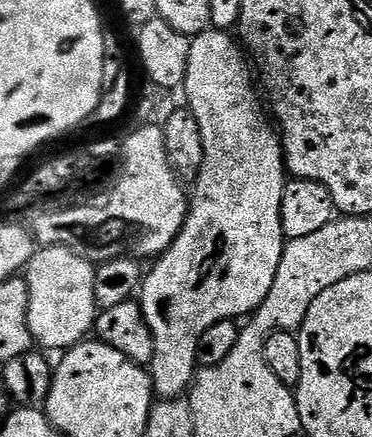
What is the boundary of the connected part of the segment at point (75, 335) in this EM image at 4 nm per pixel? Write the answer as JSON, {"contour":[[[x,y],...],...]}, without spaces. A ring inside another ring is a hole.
{"contour":[[[48,245],[35,252],[24,270],[28,287],[28,331],[35,346],[65,351],[91,336],[100,312],[94,294],[94,271],[95,266],[85,257],[59,245]]]}

